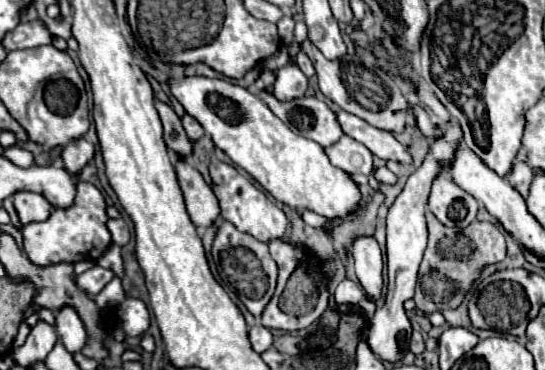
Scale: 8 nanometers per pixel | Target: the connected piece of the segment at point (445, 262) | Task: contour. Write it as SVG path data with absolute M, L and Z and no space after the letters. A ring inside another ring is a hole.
M430 212L428 214L428 256L424 258L424 264L418 272L418 284L416 284L416 308L432 314L436 310L444 308L456 308L462 300L464 294L474 278L478 278L480 270L486 264L494 264L504 260L506 256L506 240L502 232L498 230L496 224L492 222L478 222L474 220L468 228L464 230L452 230L446 228L438 218ZM444 246L444 252L440 250Z

